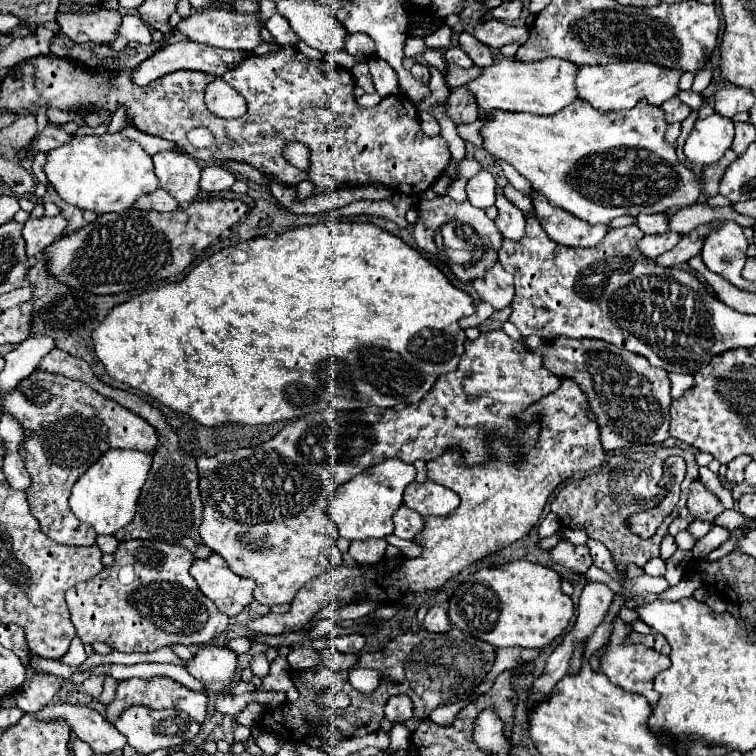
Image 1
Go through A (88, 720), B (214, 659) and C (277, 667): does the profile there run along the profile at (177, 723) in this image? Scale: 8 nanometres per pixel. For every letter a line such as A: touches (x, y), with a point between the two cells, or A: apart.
A: touches (120, 732)
B: apart
C: apart

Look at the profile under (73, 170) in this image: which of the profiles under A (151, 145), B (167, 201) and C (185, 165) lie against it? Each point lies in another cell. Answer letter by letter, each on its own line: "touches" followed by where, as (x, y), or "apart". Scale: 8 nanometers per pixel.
A: touches (136, 142)
B: touches (144, 195)
C: touches (154, 172)

